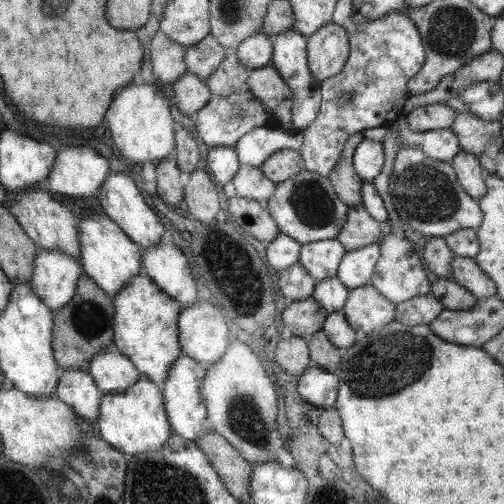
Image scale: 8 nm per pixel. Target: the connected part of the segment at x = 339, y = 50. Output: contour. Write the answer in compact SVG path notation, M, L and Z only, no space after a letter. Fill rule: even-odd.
M332 22L307 38L307 61L309 72L321 82L335 76L344 68L351 46L343 28Z

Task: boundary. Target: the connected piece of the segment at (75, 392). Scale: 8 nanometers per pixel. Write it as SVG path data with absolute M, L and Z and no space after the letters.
M64 369L56 385L58 400L65 402L72 412L96 424L99 415L102 391L96 387L88 372L79 369Z

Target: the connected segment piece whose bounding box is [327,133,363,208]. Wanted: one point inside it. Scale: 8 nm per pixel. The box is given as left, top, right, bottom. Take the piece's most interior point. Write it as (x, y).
(347, 184)

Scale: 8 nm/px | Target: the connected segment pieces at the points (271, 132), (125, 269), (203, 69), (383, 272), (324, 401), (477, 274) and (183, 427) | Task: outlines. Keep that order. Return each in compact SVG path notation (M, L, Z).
M255 127L237 139L235 146L240 165L259 168L261 163L274 152L289 149L299 151L302 144L302 131L298 129L271 129Z
M99 212L84 215L77 221L77 232L79 232L81 246L79 263L83 274L95 281L110 297L121 291L121 287L125 287L129 279L143 273L139 246L125 234L116 221L109 219L107 215Z
M205 35L199 43L186 47L185 64L188 72L206 81L225 58L228 50L223 48L213 35Z
M397 233L385 236L379 243L380 258L377 259L373 271L371 286L377 289L388 301L394 305L405 302L413 297L429 294L429 280L423 272L421 260L413 250L413 244L407 238L397 238Z
M310 365L298 379L296 392L304 402L325 410L336 404L337 378L319 370L319 367Z
M453 256L452 280L475 298L495 295L495 286L487 274L469 257Z
M179 355L173 360L168 376L160 390L164 398L164 410L168 416L172 433L184 440L194 441L205 432L211 431L207 422L207 410L200 396L200 382L204 380L204 368L191 357Z

